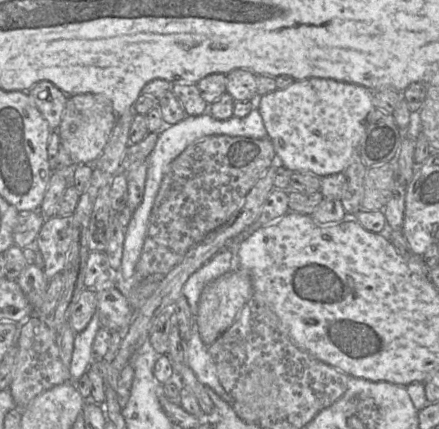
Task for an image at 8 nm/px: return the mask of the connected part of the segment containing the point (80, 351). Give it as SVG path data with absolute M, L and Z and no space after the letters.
M93 315L87 327L75 335L74 348L70 364L71 381L76 383L84 375L96 357L93 352L93 342L101 327L99 315Z

